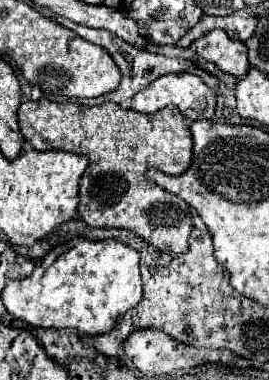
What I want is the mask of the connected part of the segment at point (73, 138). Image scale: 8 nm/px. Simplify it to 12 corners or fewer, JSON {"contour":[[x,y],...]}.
{"contour":[[24,100],[36,150],[90,160],[80,218],[188,252],[192,164],[182,112]]}

